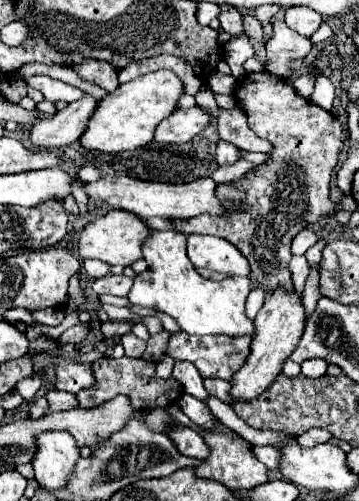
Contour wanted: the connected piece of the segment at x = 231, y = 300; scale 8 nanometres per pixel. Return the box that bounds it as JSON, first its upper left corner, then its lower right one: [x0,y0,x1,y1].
[128,230,254,334]

